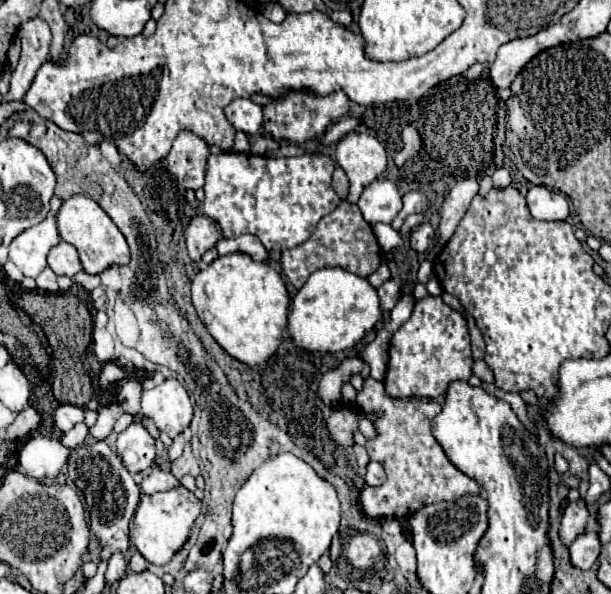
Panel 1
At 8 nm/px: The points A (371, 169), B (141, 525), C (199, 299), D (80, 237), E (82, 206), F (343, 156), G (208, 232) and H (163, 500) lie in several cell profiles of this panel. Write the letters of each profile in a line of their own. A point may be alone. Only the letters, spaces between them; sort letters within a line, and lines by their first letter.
A F
B H
C
D E
G

